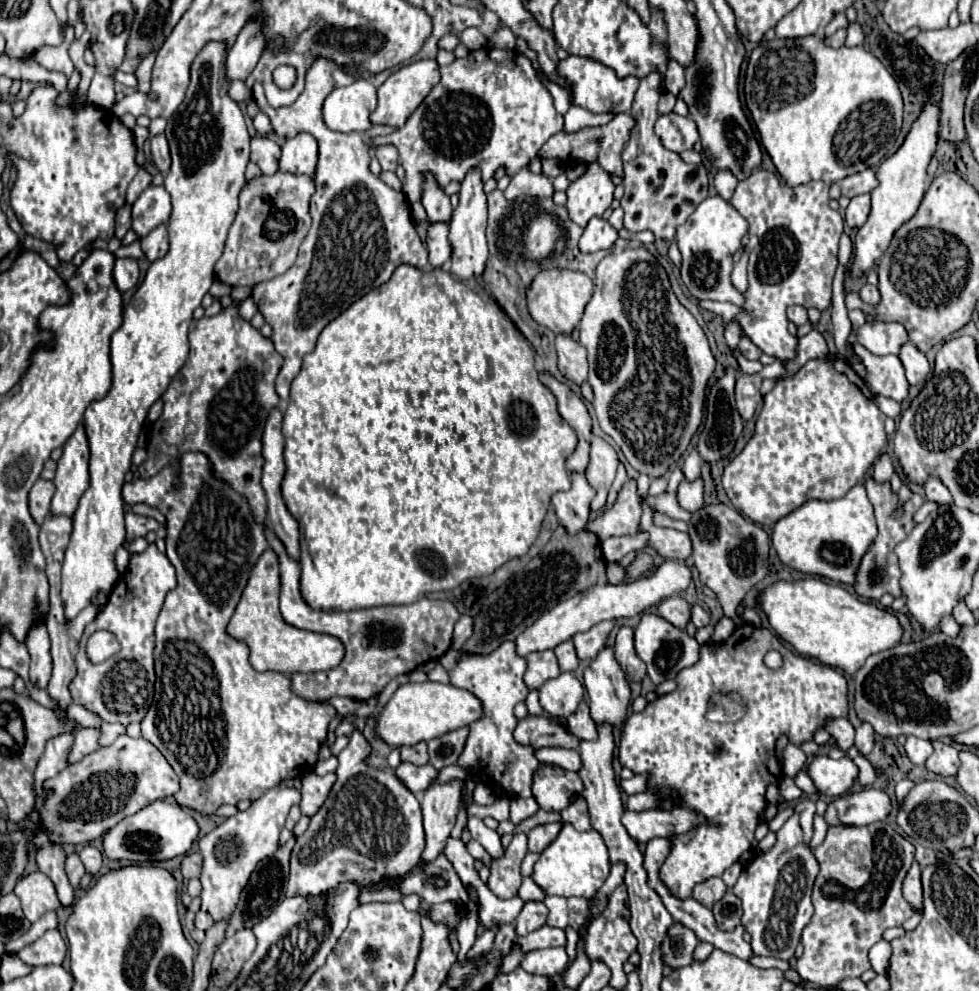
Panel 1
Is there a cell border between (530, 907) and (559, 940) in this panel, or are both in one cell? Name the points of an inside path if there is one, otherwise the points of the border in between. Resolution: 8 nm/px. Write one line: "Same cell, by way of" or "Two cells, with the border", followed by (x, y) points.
Two cells, with the border (518, 935), (526, 936), (527, 934), (530, 934), (531, 932), (538, 930), (539, 928), (541, 928), (541, 926), (546, 925)

